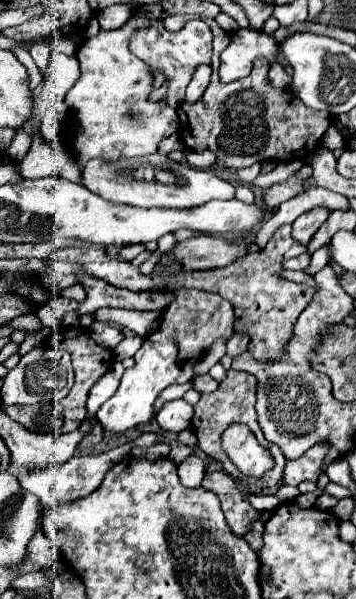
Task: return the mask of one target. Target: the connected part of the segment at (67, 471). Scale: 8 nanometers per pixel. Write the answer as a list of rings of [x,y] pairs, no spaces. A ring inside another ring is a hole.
[[[121,444],[121,446],[117,446],[117,448],[109,450],[109,452],[103,452],[99,456],[75,454],[71,460],[67,460],[65,464],[55,466],[55,468],[21,470],[17,474],[17,480],[19,480],[21,488],[35,494],[39,498],[39,502],[45,504],[45,510],[53,510],[53,506],[57,506],[57,502],[75,500],[75,498],[83,498],[83,496],[91,494],[101,484],[101,478],[105,476],[105,470],[109,470],[113,466],[113,462],[117,462],[117,458],[123,458],[129,452],[131,452],[131,448],[127,444]]]

